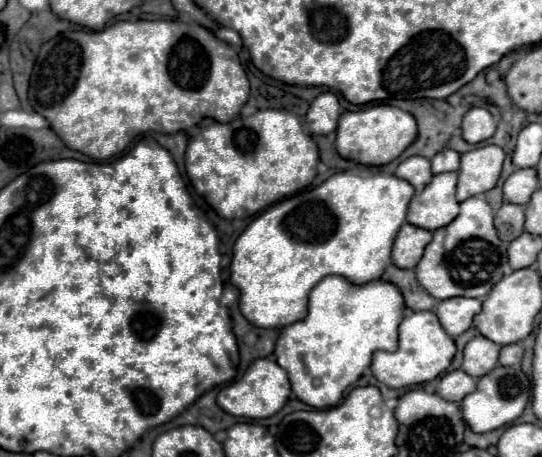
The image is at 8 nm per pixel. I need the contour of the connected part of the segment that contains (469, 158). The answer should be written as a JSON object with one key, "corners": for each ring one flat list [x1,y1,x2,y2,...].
{"corners":[[493,144,465,152,461,156,457,200,463,202,471,196,479,196,491,190,499,180,503,160,505,152]]}

